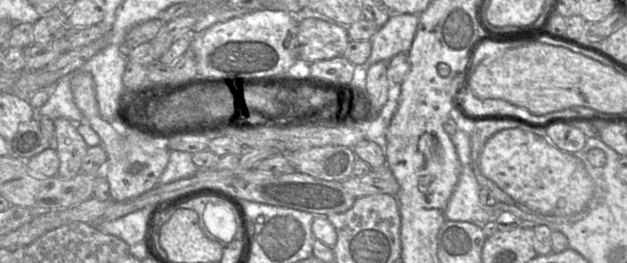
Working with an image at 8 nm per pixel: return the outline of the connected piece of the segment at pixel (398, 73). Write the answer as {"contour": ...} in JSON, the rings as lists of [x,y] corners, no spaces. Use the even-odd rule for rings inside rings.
{"contour":[[[399,53],[387,62],[388,100],[378,115],[389,123],[396,111],[401,93],[401,85],[408,75],[411,62],[408,53]]]}

